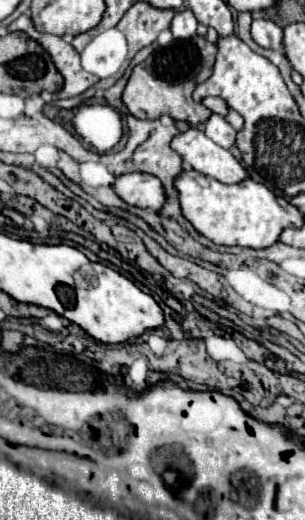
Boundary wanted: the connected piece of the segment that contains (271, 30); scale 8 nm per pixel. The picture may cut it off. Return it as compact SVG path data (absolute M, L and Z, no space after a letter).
M253 20L251 22L251 36L253 40L263 46L263 48L271 48L271 50L281 50L281 40L283 40L283 30L273 24L271 20Z

